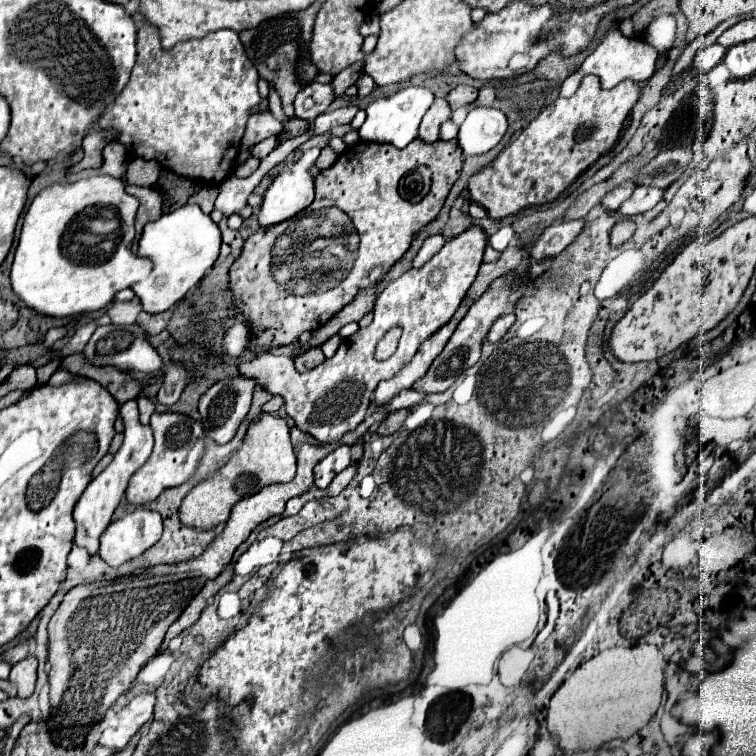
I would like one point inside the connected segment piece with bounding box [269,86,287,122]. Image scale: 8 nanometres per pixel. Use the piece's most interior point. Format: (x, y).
(275, 106)

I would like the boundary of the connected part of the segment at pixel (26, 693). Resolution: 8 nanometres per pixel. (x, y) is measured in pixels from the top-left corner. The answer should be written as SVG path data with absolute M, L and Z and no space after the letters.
M29 656L11 668L9 682L17 686L17 690L19 690L17 694L21 698L29 698L35 690L35 678L37 678L37 658Z

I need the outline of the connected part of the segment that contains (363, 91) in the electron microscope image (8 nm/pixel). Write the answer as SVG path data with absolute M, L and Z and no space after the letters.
M363 74L358 78L356 85L358 87L358 98L364 98L368 96L375 87L374 80L367 74Z

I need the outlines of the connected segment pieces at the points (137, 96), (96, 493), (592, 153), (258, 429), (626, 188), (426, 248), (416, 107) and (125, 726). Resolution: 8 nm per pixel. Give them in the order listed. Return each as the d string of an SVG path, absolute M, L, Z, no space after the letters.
M143 24L143 28L137 32L137 64L133 66L131 78L117 100L99 118L95 128L119 130L119 142L125 144L131 156L157 160L165 168L183 174L185 178L201 178L205 182L219 184L231 174L245 124L251 112L259 108L261 96L257 90L257 80L259 74L247 58L237 32L233 30L217 30L201 40L185 40L173 50L165 52L161 50L159 30L151 24Z
M129 400L127 404L121 406L119 414L121 414L123 424L125 424L123 446L113 456L111 464L85 488L83 496L79 498L79 502L75 504L75 510L73 510L73 520L75 520L75 526L77 526L77 530L75 530L75 544L85 548L89 554L97 554L97 550L99 550L99 536L109 526L111 516L113 516L115 508L119 506L119 502L121 502L121 498L125 494L129 478L137 472L137 468L141 468L147 462L147 458L151 456L151 450L153 450L153 432L151 432L149 426L143 426L139 422L137 402Z
M585 76L581 82L581 88L571 98L557 98L553 104L549 104L549 108L539 112L539 116L533 118L529 122L529 126L503 152L499 152L499 156L495 160L491 160L487 166L479 168L469 178L469 184L467 184L469 198L475 204L483 206L493 220L501 220L505 216L517 214L519 210L533 206L533 204L553 202L563 190L569 188L569 184L581 172L585 172L599 156L607 154L617 144L623 124L635 104L635 100L639 98L639 92L641 92L639 84L635 84L631 80L625 80L611 90L603 90L599 86L597 76Z
M261 414L253 424L249 424L249 432L241 448L229 458L229 462L219 468L213 476L197 484L185 498L179 508L179 518L185 526L197 530L211 530L217 524L227 522L231 508L247 498L257 494L261 488L275 484L275 482L289 482L295 476L295 454L289 440L289 426L283 418L273 414Z
M623 182L619 186L615 186L611 192L607 192L603 198L601 198L601 206L607 210L607 212L615 212L623 200L627 200L635 190L635 184L633 182Z
M435 234L435 236L429 236L425 242L423 242L423 246L421 246L421 250L419 250L419 254L413 258L413 268L421 268L435 252L439 252L441 250L441 246L445 244L445 238L441 236L441 234Z
M411 86L411 88L403 88L391 96L383 96L377 98L373 102L369 102L369 106L365 108L367 112L367 120L365 124L359 128L359 136L365 142L385 142L385 144L393 144L397 148L405 148L409 142L413 142L419 136L419 122L423 118L423 114L429 110L429 106L433 104L433 94L429 88L425 86Z
M145 692L135 696L119 714L117 720L103 732L99 744L115 748L117 752L135 736L135 732L153 716L155 692Z

